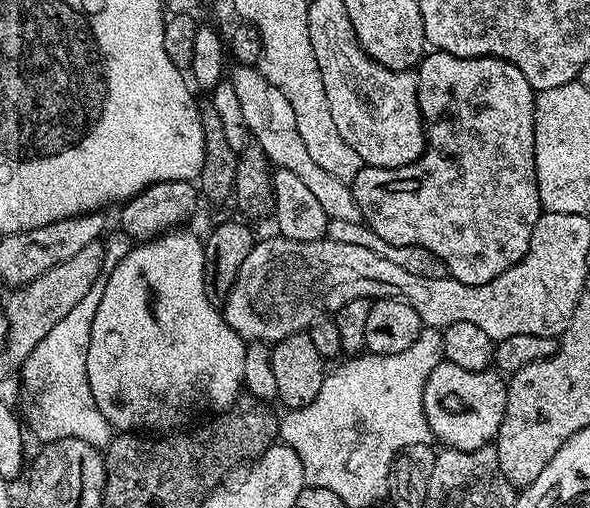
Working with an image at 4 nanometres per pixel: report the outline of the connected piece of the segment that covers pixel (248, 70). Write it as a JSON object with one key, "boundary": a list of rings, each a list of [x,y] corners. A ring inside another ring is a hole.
{"boundary":[[[236,65],[233,68],[233,71],[232,68],[230,71],[230,80],[238,93],[249,136],[265,151],[271,166],[276,169],[290,169],[290,173],[295,173],[309,187],[310,193],[314,193],[314,197],[322,204],[322,209],[326,209],[329,219],[361,221],[360,210],[352,196],[351,186],[338,181],[338,177],[330,177],[326,169],[318,169],[318,165],[314,165],[314,157],[310,157],[302,141],[302,133],[298,133],[294,105],[290,105],[282,89],[270,85],[264,74],[255,66]]]}

